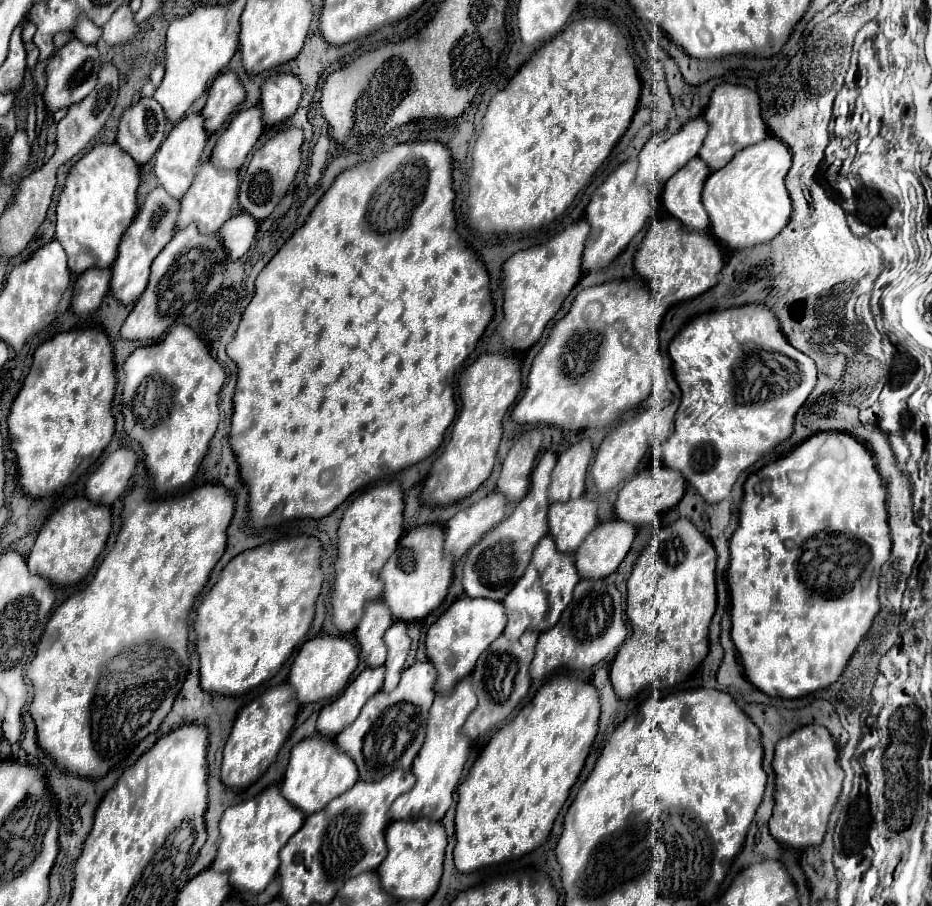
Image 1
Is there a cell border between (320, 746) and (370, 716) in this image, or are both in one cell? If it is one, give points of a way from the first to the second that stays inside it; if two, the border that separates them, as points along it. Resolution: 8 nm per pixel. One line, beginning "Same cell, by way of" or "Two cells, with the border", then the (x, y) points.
Two cells, with the border (335, 739), (336, 746), (343, 753), (345, 753), (345, 755), (351, 757), (351, 759), (355, 762), (356, 768), (358, 769), (358, 780)

